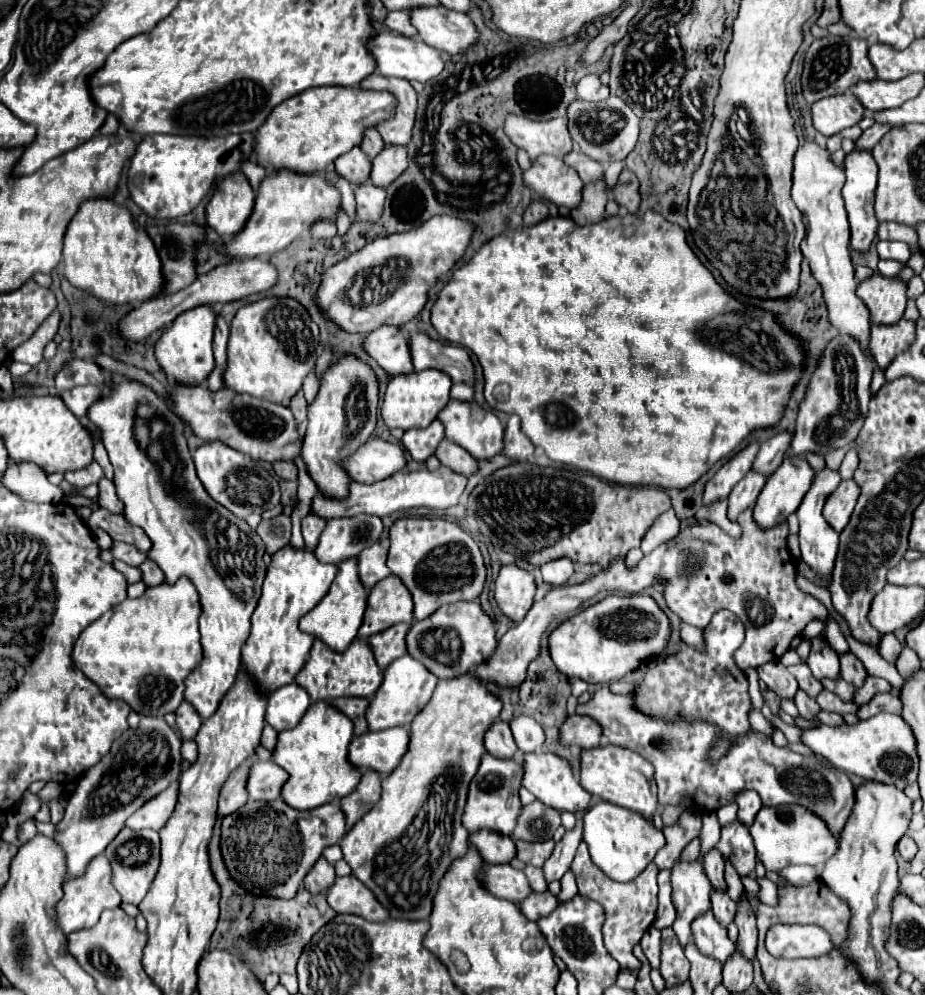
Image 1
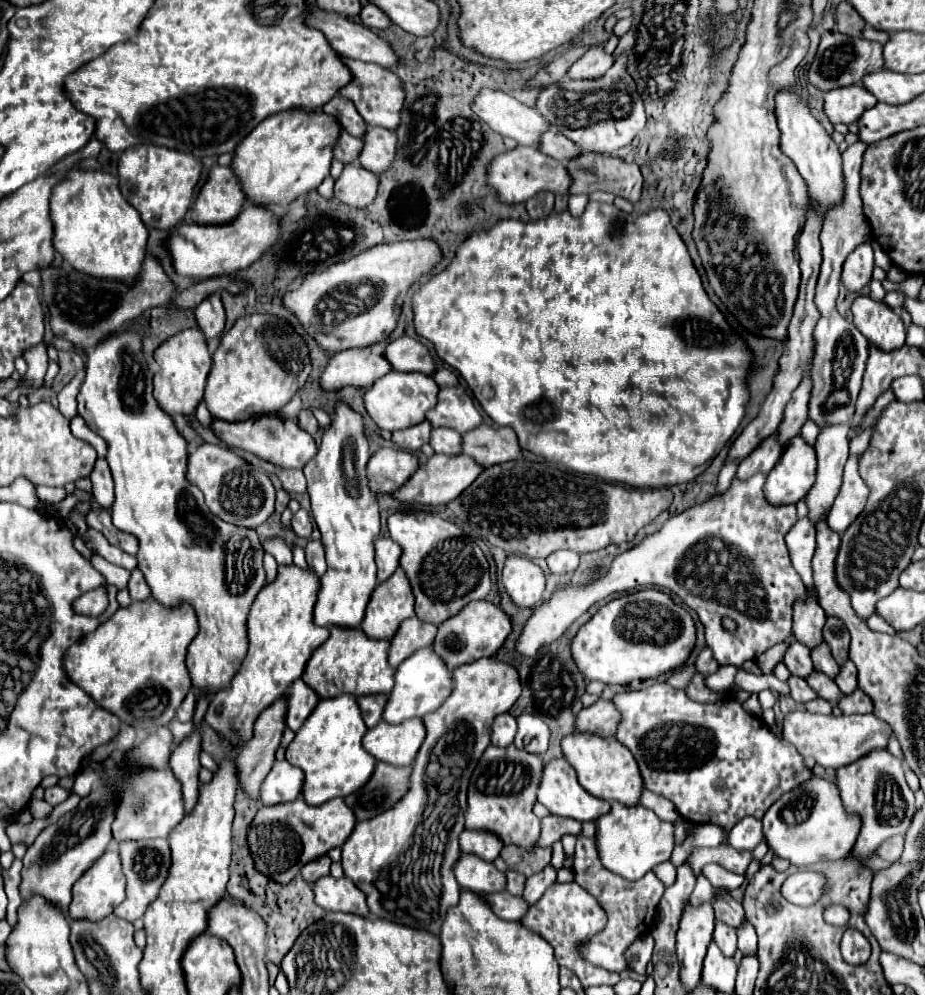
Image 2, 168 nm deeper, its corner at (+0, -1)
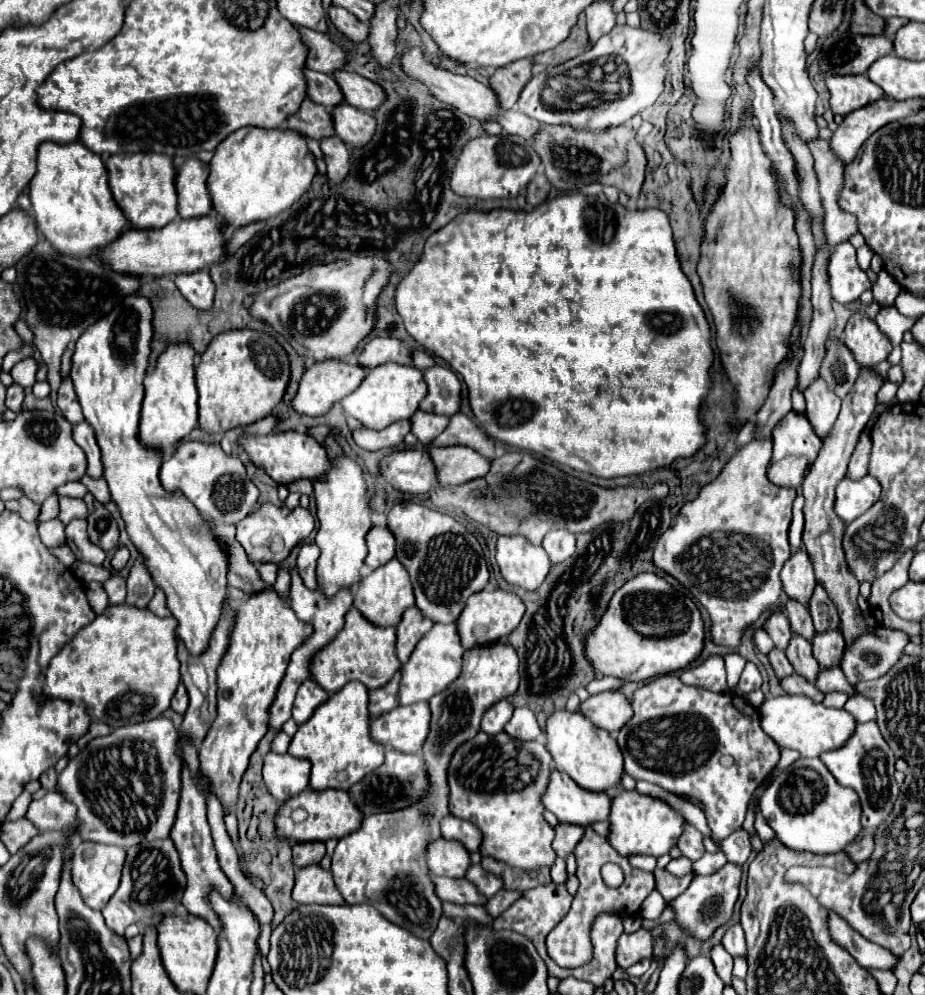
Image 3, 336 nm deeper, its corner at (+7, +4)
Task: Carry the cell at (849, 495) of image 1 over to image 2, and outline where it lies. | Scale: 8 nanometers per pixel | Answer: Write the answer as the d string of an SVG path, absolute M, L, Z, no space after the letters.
M857 457L847 459L841 491L827 515L827 523L835 533L843 533L855 521L855 515L863 511L867 495L869 495L867 485L857 473L857 461L859 461Z

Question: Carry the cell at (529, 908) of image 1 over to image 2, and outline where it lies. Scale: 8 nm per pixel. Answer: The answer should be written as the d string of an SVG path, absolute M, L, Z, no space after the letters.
M499 891L499 895L483 895L483 897L491 903L493 911L507 921L523 919L531 907L531 903L527 903L523 897L515 897L507 891Z

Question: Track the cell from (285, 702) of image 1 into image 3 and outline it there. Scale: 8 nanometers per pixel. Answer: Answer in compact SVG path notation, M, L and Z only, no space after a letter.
M312 678L304 680L296 694L294 708L292 708L292 718L296 720L296 724L302 724L304 720L308 720L314 714L314 710L328 698L330 694L322 686L318 686Z

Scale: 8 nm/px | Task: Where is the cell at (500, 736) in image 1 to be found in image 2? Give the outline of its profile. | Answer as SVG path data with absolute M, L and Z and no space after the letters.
M509 713L499 715L491 725L491 745L495 747L509 747L517 735L515 717Z

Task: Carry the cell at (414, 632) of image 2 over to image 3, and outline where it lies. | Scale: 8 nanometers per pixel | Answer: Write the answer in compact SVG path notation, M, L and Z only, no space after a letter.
M410 606L404 616L402 622L396 626L398 632L398 640L396 640L396 654L398 660L404 664L408 662L412 650L416 648L418 640L434 626L434 622L430 618L426 618L416 606Z

